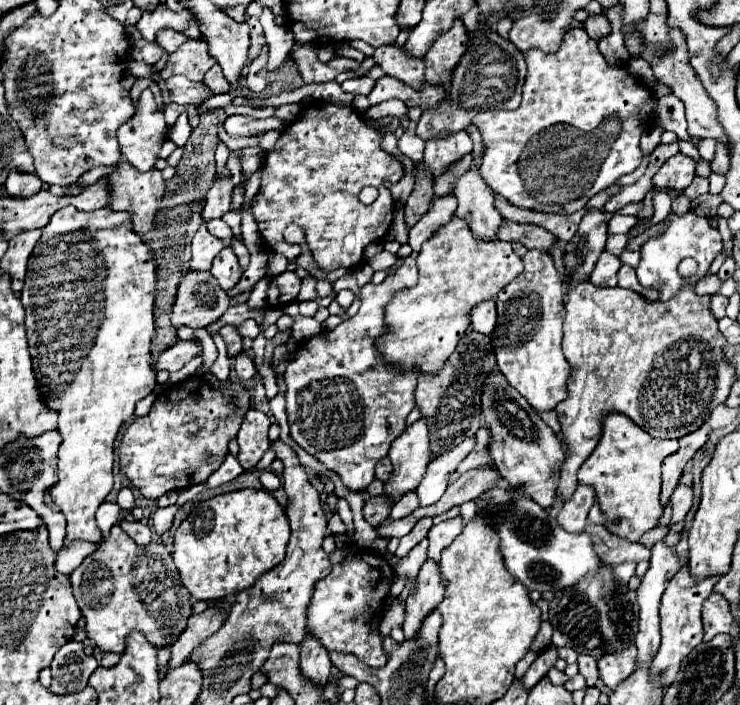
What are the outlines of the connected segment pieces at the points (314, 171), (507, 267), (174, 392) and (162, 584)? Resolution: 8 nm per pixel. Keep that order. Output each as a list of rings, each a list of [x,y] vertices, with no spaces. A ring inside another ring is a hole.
[[[310,101],[310,103],[302,109],[302,113],[298,115],[298,119],[292,121],[290,127],[282,131],[282,135],[280,135],[280,139],[276,141],[276,145],[266,153],[264,173],[262,173],[262,181],[260,181],[260,191],[258,191],[258,195],[256,195],[256,199],[254,199],[254,207],[252,207],[254,217],[256,217],[256,223],[258,223],[258,231],[260,231],[260,235],[262,235],[264,245],[266,245],[270,251],[274,251],[274,253],[282,253],[290,263],[294,263],[304,251],[310,251],[312,257],[314,257],[314,261],[316,261],[316,265],[318,265],[322,271],[326,271],[326,273],[330,273],[330,271],[334,271],[334,269],[338,269],[338,267],[356,269],[356,267],[362,263],[362,255],[364,255],[366,245],[370,245],[370,243],[374,243],[374,241],[380,241],[380,239],[388,233],[388,229],[390,229],[390,225],[392,225],[394,199],[392,199],[390,191],[386,189],[386,183],[396,183],[396,181],[400,181],[402,175],[404,175],[400,161],[398,161],[396,157],[388,155],[386,151],[382,151],[382,147],[380,147],[382,137],[384,137],[384,133],[378,131],[378,129],[368,127],[368,125],[364,123],[362,115],[360,115],[352,105],[334,105],[334,103],[326,103],[326,101]],[[364,185],[374,185],[374,187],[380,191],[378,199],[376,199],[372,205],[362,205],[362,203],[358,201],[358,193],[360,193],[360,189],[362,189]],[[290,223],[296,223],[296,225],[304,227],[304,231],[306,231],[306,247],[302,247],[302,245],[290,245],[290,243],[286,243],[286,241],[282,239],[282,233],[284,233],[286,225],[290,225]]]
[[[456,215],[448,225],[444,225],[430,241],[426,241],[416,257],[418,263],[418,283],[410,289],[402,289],[392,297],[392,301],[386,305],[386,331],[376,341],[376,349],[380,351],[384,363],[388,367],[400,369],[400,371],[420,371],[436,375],[448,357],[454,353],[458,341],[468,329],[468,313],[470,309],[486,299],[494,299],[504,285],[514,281],[522,273],[522,259],[512,251],[512,245],[506,241],[476,241],[472,237],[472,231],[464,219],[458,219]]]
[[[200,375],[188,381],[182,381],[162,391],[156,397],[150,413],[146,417],[134,419],[130,427],[124,431],[120,447],[118,447],[120,471],[128,477],[132,487],[140,491],[142,497],[152,499],[152,501],[162,497],[168,491],[180,491],[180,489],[198,485],[206,481],[222,465],[228,453],[228,443],[236,437],[248,409],[250,409],[250,393],[242,383],[226,381],[220,389],[214,389]],[[204,453],[210,453],[210,457],[204,459]]]
[[[114,525],[108,539],[88,555],[70,575],[74,597],[86,619],[86,635],[102,653],[124,653],[128,633],[140,631],[154,647],[172,647],[192,615],[192,597],[182,587],[170,551],[160,543],[138,545],[120,525]]]

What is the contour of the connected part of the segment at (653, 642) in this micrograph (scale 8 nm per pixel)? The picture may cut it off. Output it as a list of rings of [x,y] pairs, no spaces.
[[[658,541],[652,547],[652,557],[650,557],[650,569],[646,571],[636,595],[638,595],[639,621],[638,633],[634,639],[638,649],[637,667],[642,665],[650,665],[661,645],[660,627],[658,627],[658,609],[660,609],[660,597],[664,595],[664,589],[668,585],[668,581],[680,571],[680,557],[676,553],[674,547],[666,547],[664,541]]]

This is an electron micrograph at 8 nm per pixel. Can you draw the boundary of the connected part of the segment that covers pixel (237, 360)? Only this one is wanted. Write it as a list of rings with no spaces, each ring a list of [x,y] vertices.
[[[244,353],[234,357],[234,369],[236,369],[236,373],[238,373],[238,377],[242,381],[248,381],[248,379],[252,379],[256,375],[256,367],[254,367],[252,357],[244,355]]]

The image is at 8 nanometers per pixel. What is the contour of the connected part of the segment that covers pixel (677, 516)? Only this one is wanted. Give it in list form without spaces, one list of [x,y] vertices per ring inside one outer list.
[[[680,483],[674,491],[674,495],[670,497],[672,505],[674,505],[674,515],[672,515],[672,523],[670,529],[672,531],[682,531],[684,529],[684,517],[688,515],[692,501],[694,501],[694,491],[692,491],[692,483],[684,485]]]

